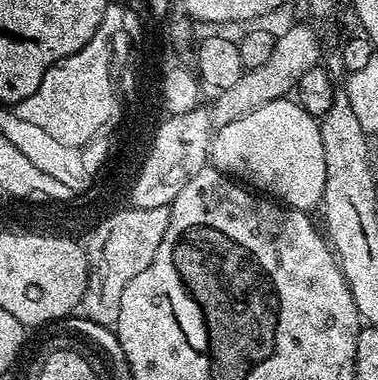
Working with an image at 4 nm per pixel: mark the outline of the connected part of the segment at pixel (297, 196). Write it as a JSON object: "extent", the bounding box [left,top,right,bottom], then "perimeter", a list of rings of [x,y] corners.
{"extent":[209,97,327,212],"perimeter":[[[290,97],[273,100],[218,127],[211,136],[209,162],[214,169],[221,170],[228,176],[234,176],[252,187],[260,186],[263,189],[260,191],[266,192],[272,199],[278,200],[284,206],[290,206],[293,210],[309,212],[313,206],[318,207],[322,203],[327,168],[319,122],[309,112],[305,112],[305,108],[298,101]]]}

